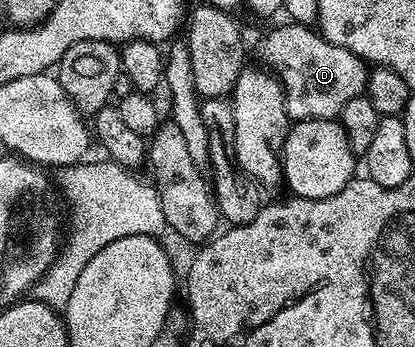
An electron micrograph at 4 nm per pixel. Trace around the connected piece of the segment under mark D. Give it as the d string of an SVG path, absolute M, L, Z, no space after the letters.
M296 23L284 24L266 35L261 53L265 56L264 64L274 74L282 75L289 69L287 108L290 118L294 122L340 118L345 104L365 92L368 77L366 62L347 51L347 47L328 41L316 28Z

